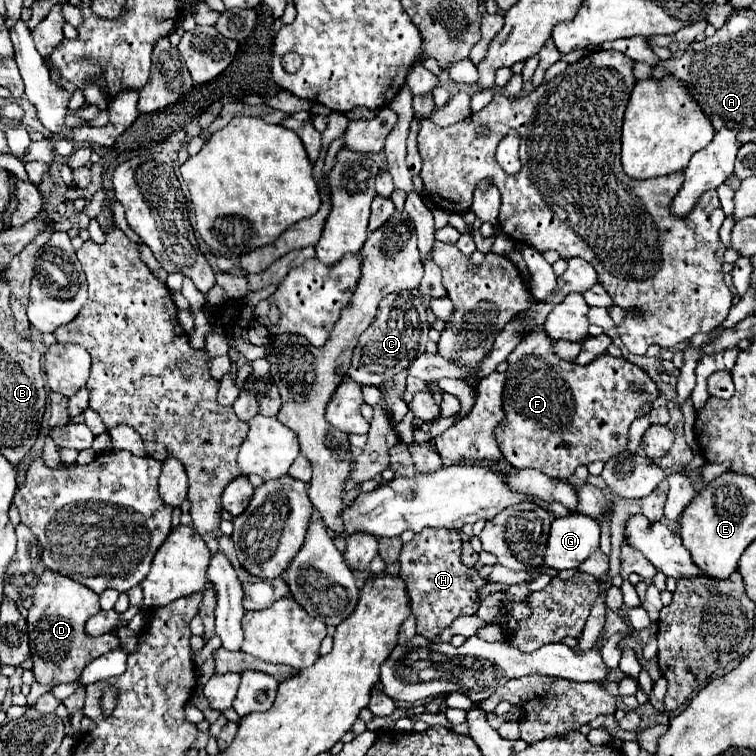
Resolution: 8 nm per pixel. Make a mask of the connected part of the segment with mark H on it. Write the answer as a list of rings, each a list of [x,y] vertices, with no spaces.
[[[422,529],[420,533],[414,535],[412,541],[402,545],[400,551],[400,577],[404,577],[406,587],[408,587],[408,595],[410,595],[410,607],[412,613],[416,617],[416,633],[426,637],[428,641],[434,641],[436,635],[440,635],[456,617],[460,615],[474,615],[480,607],[480,599],[478,599],[478,589],[486,583],[478,571],[468,569],[462,561],[460,561],[460,533],[454,529]]]

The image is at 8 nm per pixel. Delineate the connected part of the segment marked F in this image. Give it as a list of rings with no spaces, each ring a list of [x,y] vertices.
[[[538,326],[532,331],[532,337],[524,339],[524,345],[518,345],[516,349],[508,355],[508,369],[506,369],[506,385],[504,385],[504,419],[500,425],[496,425],[496,443],[504,455],[506,461],[510,461],[514,467],[532,467],[532,469],[538,469],[550,477],[564,477],[568,479],[578,465],[590,465],[592,461],[608,461],[612,457],[616,457],[618,453],[622,453],[626,449],[626,441],[628,441],[628,429],[630,429],[630,423],[642,415],[642,407],[648,403],[648,411],[650,411],[650,405],[652,401],[658,397],[658,387],[656,383],[636,365],[628,363],[626,359],[616,359],[608,353],[600,355],[598,359],[594,359],[592,363],[588,365],[578,365],[578,363],[568,363],[568,361],[560,361],[554,353],[552,353],[552,342],[543,326]]]

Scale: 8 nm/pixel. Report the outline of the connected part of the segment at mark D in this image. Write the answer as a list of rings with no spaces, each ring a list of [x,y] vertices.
[[[44,571],[42,577],[38,579],[38,585],[36,585],[36,591],[34,591],[34,605],[28,609],[28,639],[30,639],[30,653],[32,653],[32,661],[34,661],[34,677],[36,677],[36,683],[40,685],[60,685],[60,683],[76,683],[84,671],[84,667],[108,653],[108,651],[114,651],[120,647],[120,639],[116,633],[104,633],[104,635],[88,635],[86,633],[86,621],[88,617],[100,613],[100,601],[98,601],[98,595],[94,595],[94,592],[84,585],[60,575],[60,573],[52,573],[52,571]]]

